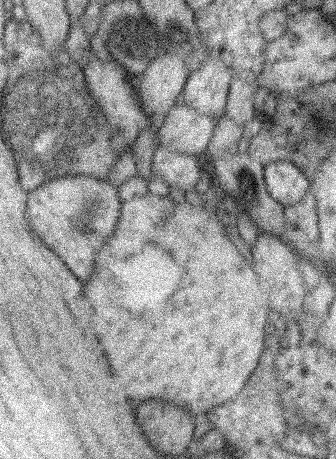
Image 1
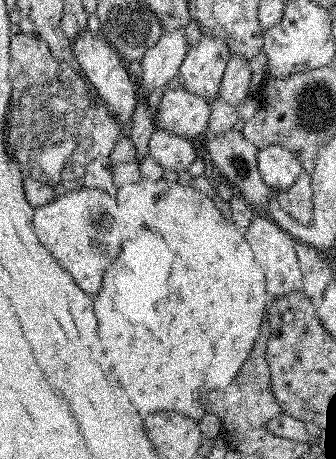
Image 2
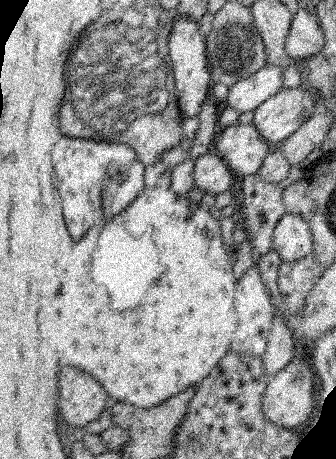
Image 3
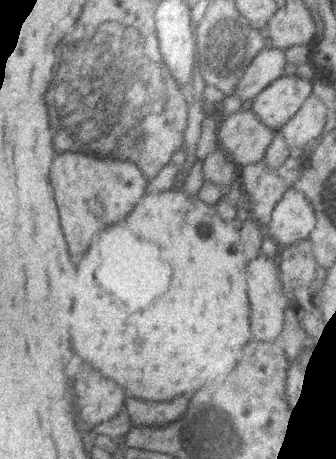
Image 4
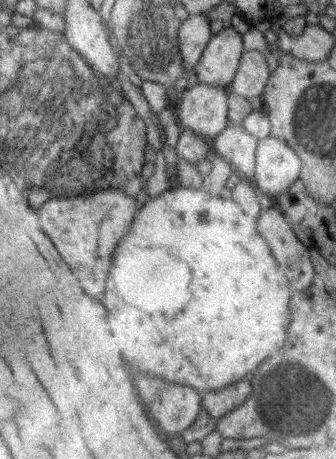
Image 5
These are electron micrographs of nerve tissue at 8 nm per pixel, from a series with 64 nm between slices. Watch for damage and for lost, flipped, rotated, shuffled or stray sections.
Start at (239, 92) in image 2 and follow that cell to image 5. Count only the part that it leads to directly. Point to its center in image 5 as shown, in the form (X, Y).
(253, 73)

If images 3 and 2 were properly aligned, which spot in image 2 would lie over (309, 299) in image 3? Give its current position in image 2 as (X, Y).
(319, 209)

